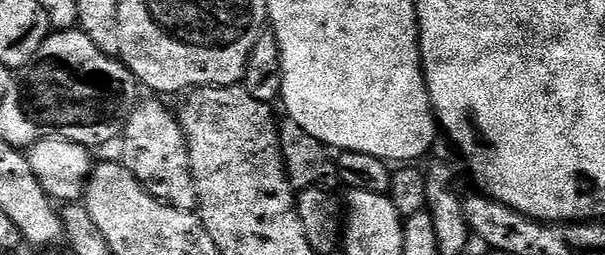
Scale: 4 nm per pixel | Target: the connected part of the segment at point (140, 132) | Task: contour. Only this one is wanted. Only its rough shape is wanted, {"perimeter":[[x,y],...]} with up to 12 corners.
{"perimeter":[[151,98],[121,133],[121,163],[163,204],[199,195],[179,117]]}

